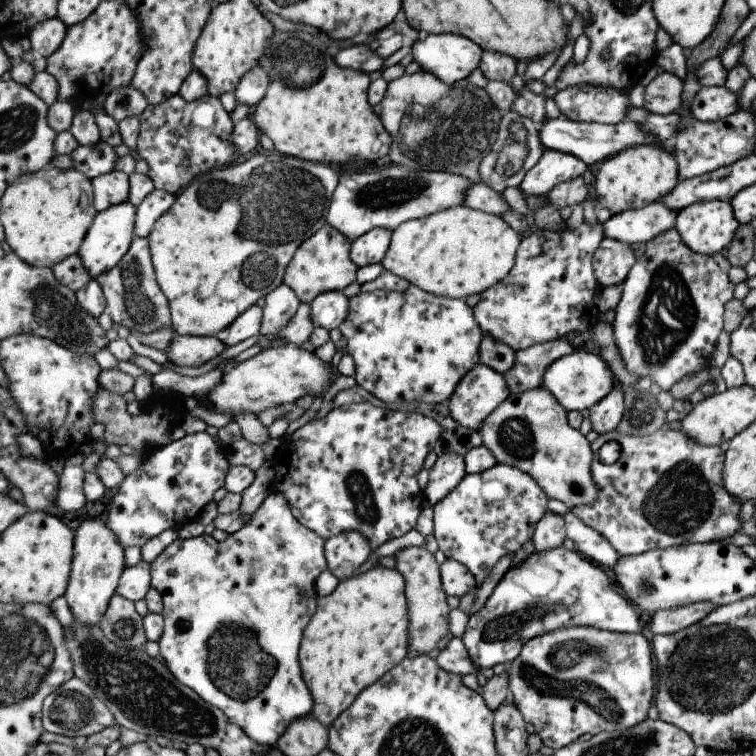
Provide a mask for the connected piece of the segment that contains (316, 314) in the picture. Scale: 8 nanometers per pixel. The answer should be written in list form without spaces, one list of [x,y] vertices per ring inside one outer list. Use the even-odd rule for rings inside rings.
[[[341,291],[318,294],[309,304],[310,317],[315,327],[325,330],[338,328],[348,311],[348,298]]]

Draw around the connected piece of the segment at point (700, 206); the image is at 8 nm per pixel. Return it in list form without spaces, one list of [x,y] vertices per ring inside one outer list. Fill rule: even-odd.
[[[714,200],[697,202],[679,210],[674,229],[691,252],[711,256],[730,243],[737,226],[739,223],[733,216],[729,201]]]

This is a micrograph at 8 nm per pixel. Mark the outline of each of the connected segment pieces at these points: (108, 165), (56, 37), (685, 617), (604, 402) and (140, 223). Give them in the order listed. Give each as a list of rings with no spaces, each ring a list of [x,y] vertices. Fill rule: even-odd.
[[[99,140],[93,146],[77,145],[69,154],[72,168],[84,174],[89,180],[111,172],[118,156],[112,147]]]
[[[53,17],[36,24],[30,30],[27,38],[33,53],[39,53],[42,57],[47,58],[59,48],[65,33],[66,26],[57,17]]]
[[[699,602],[677,609],[657,611],[650,616],[649,629],[652,635],[674,634],[700,622],[713,608],[715,607],[709,603]]]
[[[618,387],[611,389],[601,400],[588,408],[591,430],[598,435],[616,430],[623,416],[623,397]]]
[[[155,188],[145,196],[145,198],[134,207],[134,236],[147,239],[155,220],[173,204],[175,197],[176,195]]]

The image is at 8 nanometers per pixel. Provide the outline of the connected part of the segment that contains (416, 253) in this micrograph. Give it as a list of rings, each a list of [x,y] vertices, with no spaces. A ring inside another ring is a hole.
[[[462,204],[420,220],[405,222],[395,228],[380,263],[383,270],[404,278],[409,284],[433,296],[465,299],[473,294],[481,294],[507,276],[514,263],[520,236],[521,233],[514,232],[501,217],[471,209]]]

